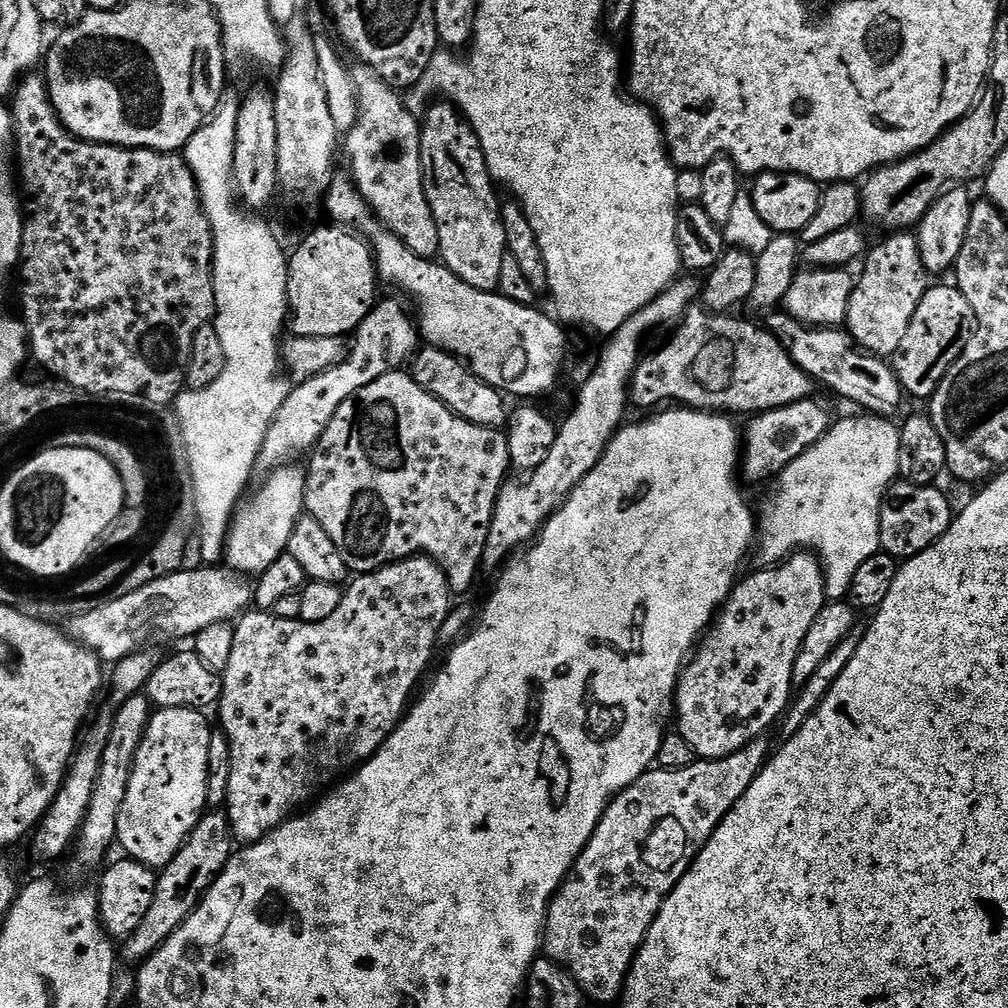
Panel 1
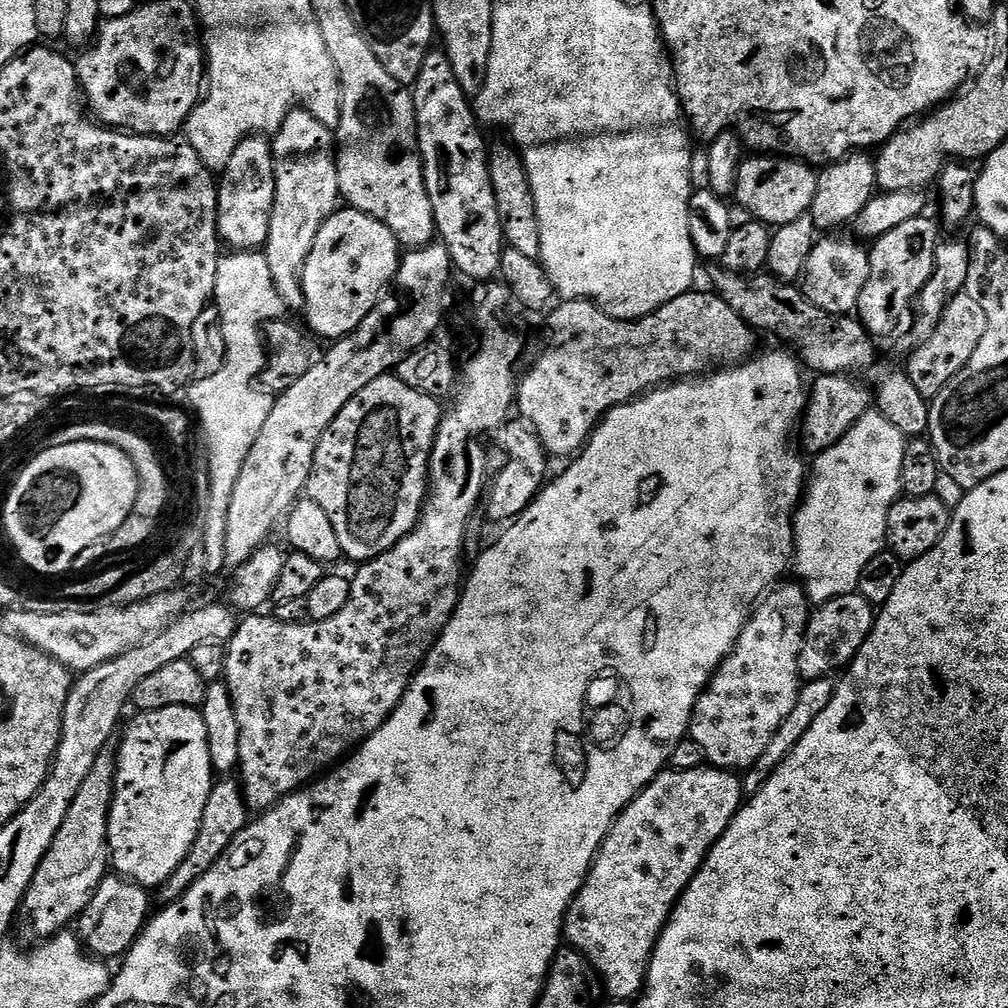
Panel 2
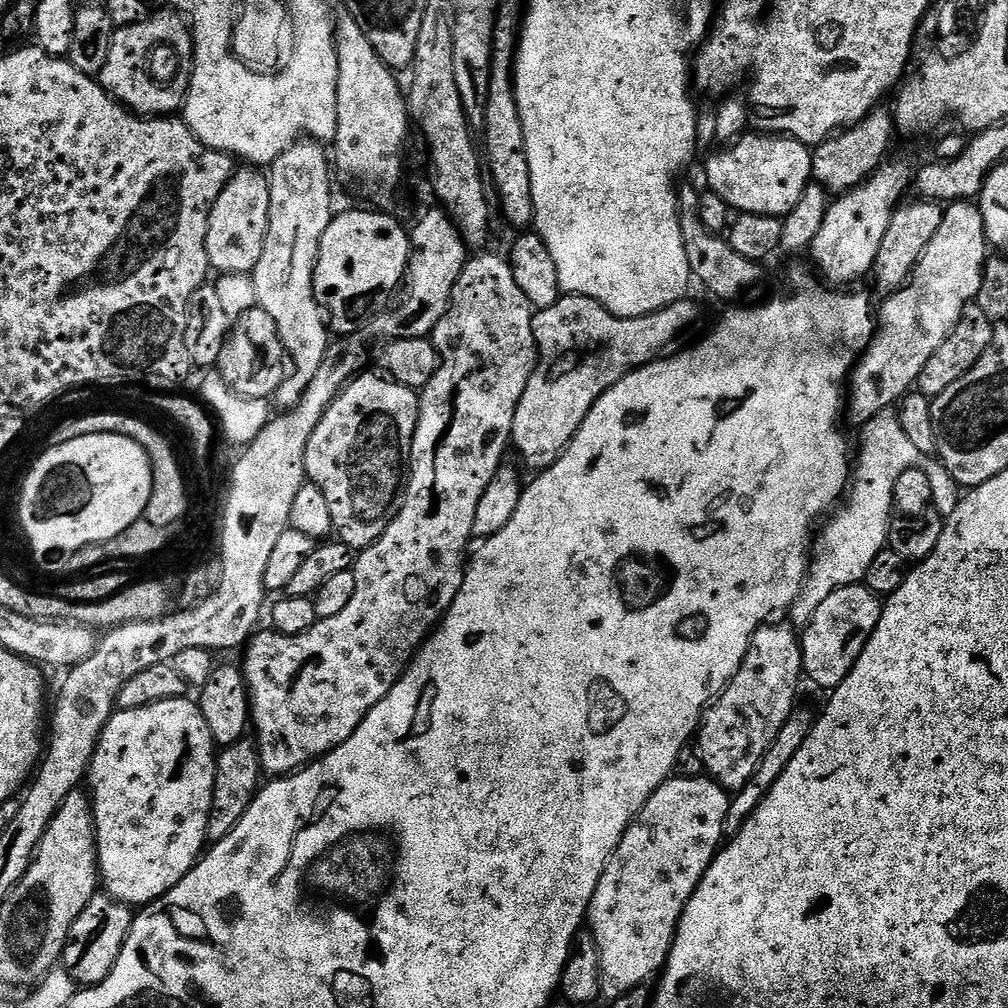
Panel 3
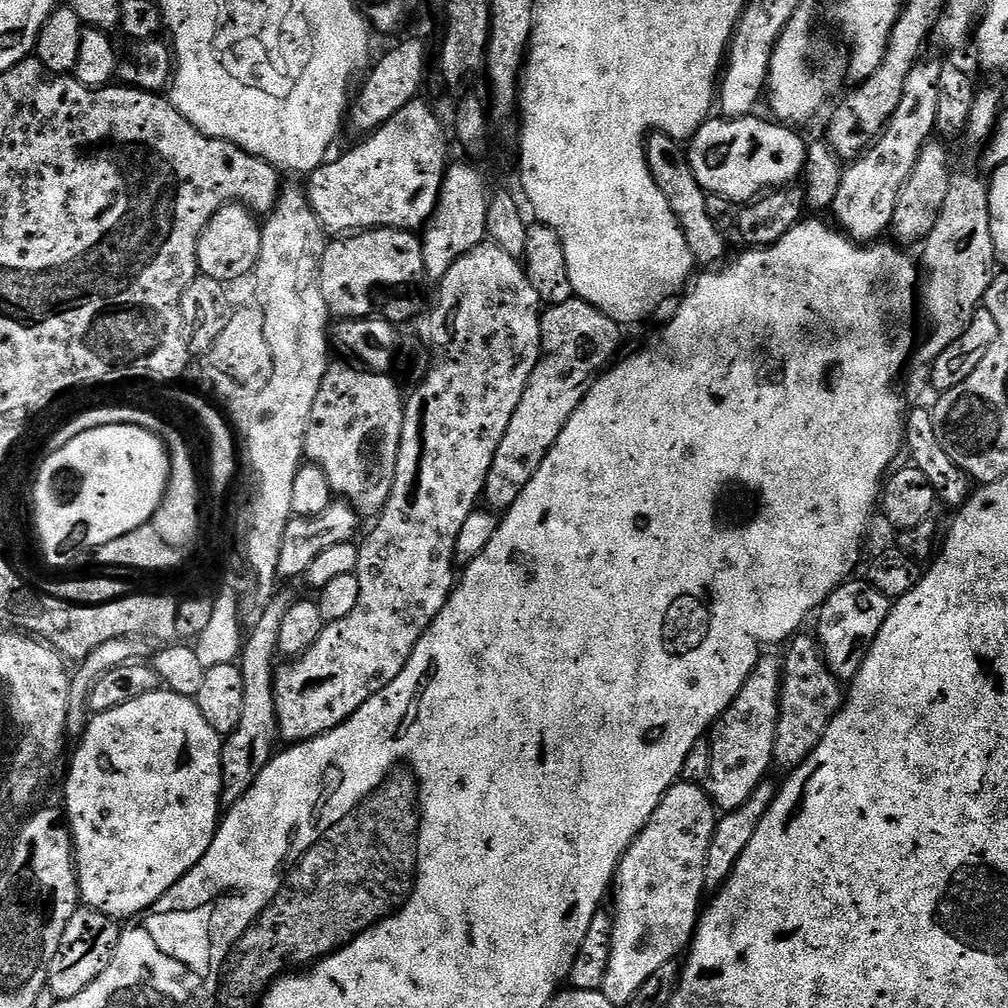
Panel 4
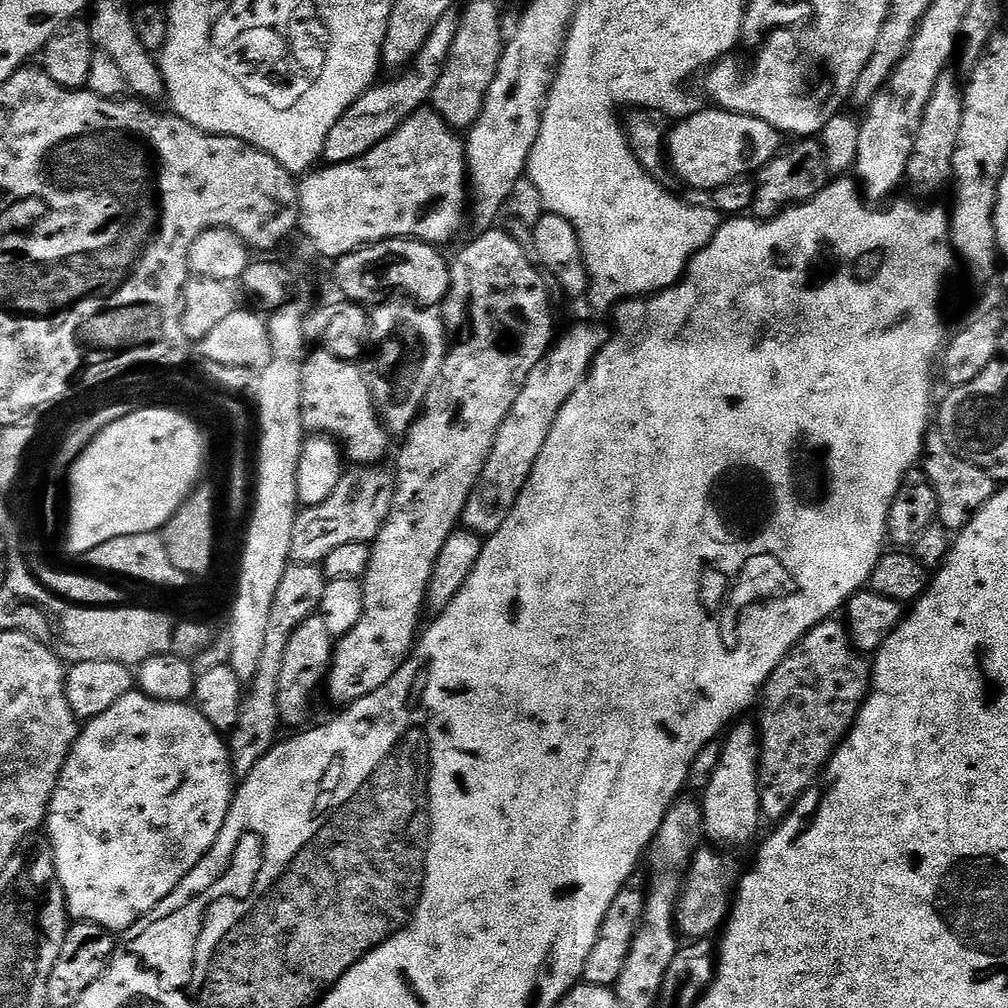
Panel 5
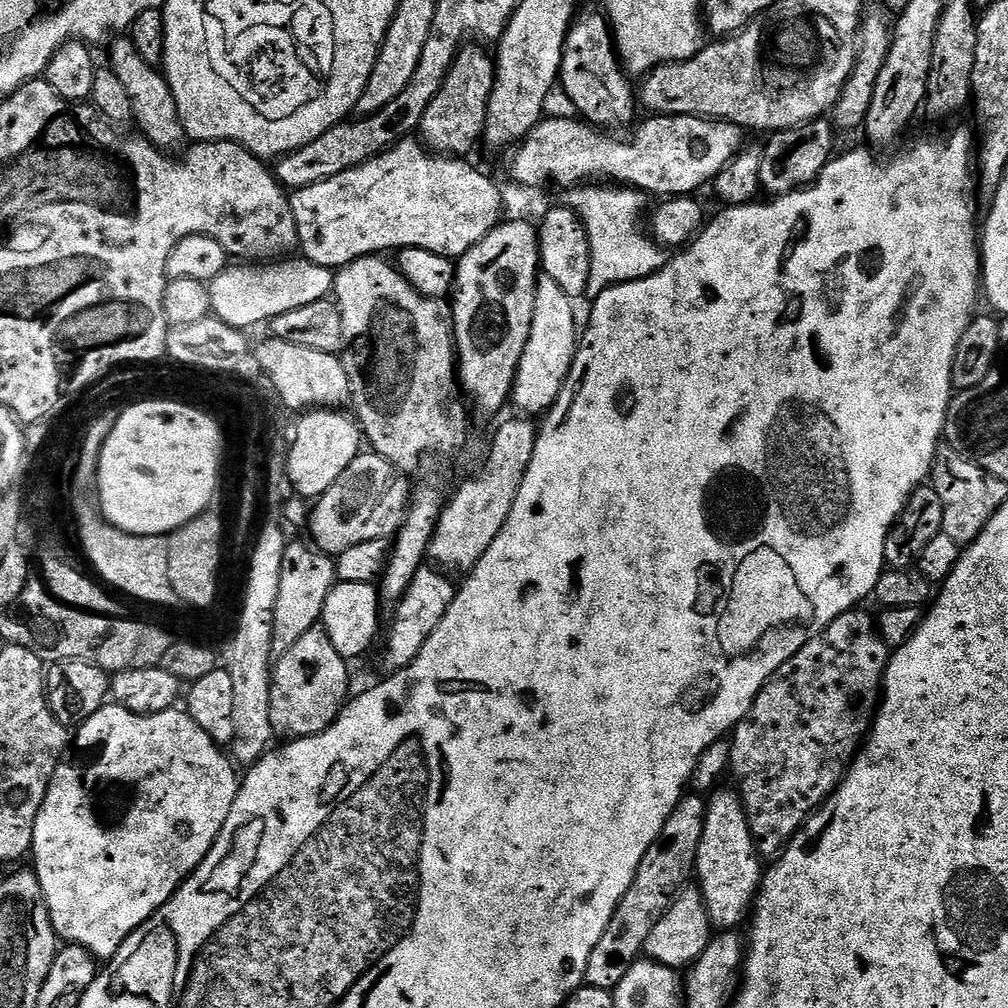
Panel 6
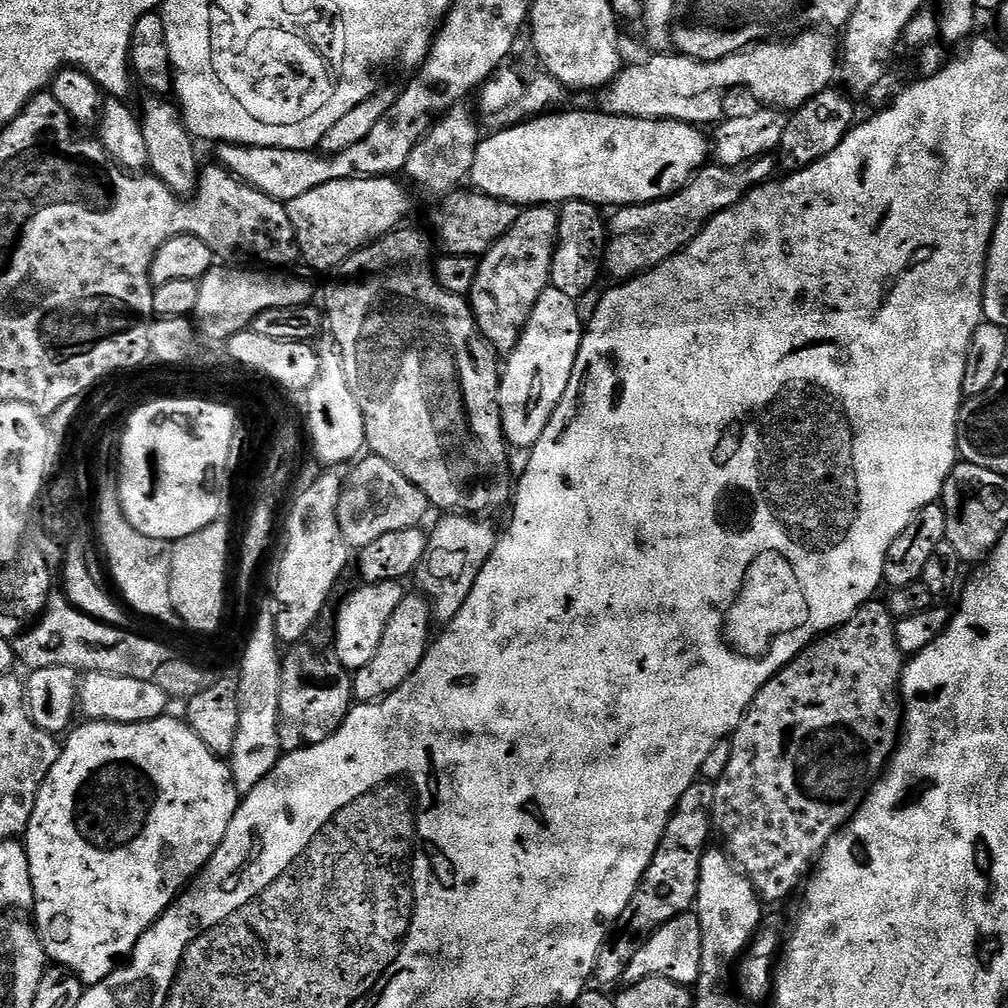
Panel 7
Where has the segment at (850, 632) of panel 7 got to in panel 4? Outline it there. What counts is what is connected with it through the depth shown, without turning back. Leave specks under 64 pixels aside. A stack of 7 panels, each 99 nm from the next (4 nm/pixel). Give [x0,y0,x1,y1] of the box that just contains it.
[774,634,846,770]

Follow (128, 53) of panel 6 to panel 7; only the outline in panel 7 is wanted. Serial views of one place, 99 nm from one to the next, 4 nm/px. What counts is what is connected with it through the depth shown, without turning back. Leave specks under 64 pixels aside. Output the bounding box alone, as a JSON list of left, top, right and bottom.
[138,94,202,197]

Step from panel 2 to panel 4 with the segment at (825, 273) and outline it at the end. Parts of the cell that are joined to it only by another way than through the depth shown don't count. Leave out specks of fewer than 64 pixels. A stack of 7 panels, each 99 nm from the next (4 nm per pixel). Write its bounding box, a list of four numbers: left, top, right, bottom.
[830,59,941,242]

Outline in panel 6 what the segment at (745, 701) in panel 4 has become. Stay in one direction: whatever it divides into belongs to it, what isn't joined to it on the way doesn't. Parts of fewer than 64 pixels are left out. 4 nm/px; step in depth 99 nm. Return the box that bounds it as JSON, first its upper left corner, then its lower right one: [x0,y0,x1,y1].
[694,791,762,930]

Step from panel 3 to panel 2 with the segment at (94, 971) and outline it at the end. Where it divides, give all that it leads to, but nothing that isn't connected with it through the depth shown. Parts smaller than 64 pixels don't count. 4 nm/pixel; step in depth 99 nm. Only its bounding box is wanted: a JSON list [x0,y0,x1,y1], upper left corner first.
[78,874,150,958]

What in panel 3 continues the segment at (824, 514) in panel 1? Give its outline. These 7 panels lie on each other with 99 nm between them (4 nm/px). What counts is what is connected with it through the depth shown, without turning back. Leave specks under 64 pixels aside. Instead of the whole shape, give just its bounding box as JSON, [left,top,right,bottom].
[802,410,921,606]

